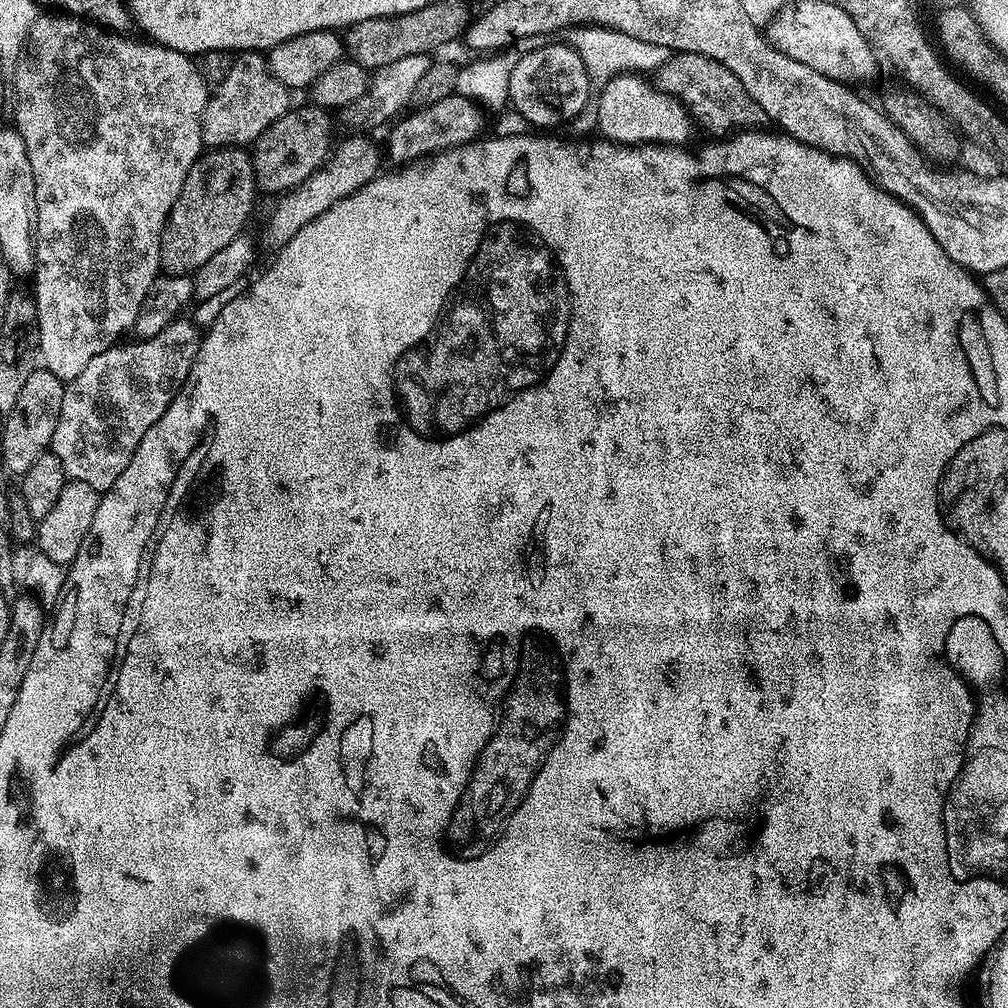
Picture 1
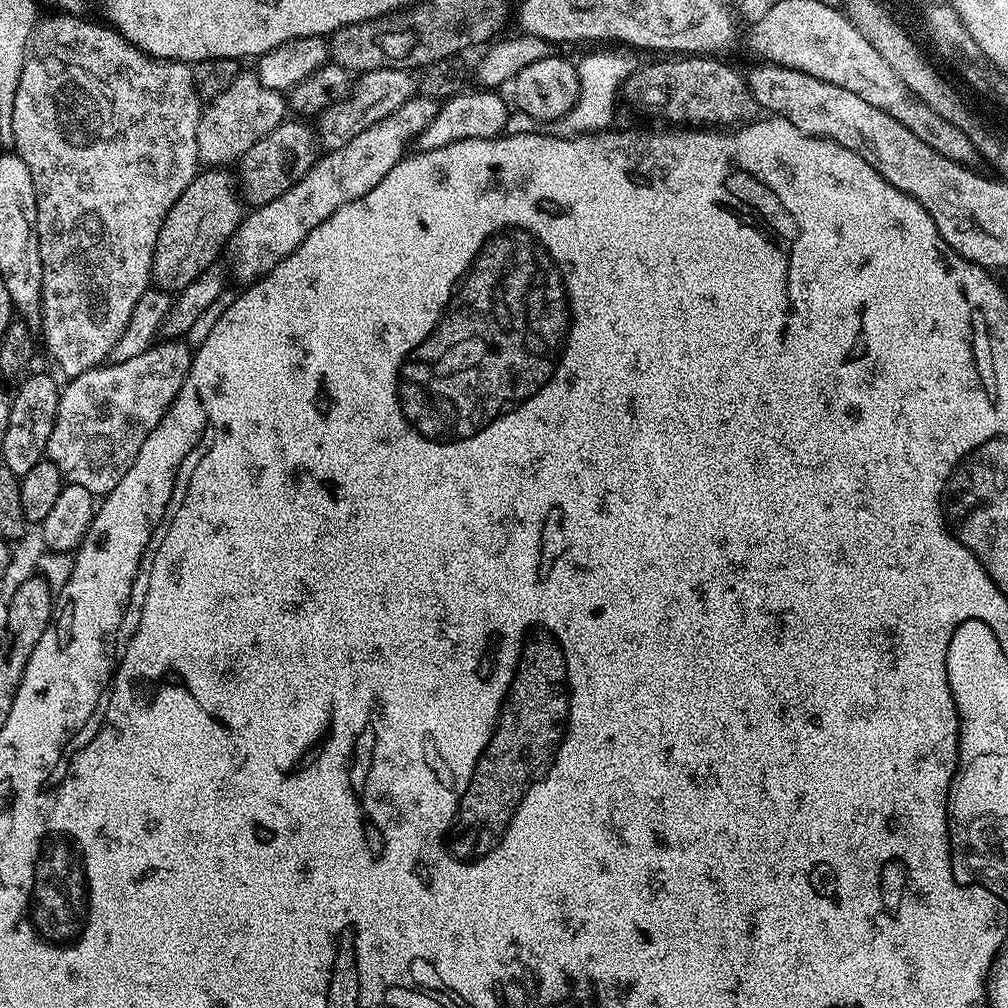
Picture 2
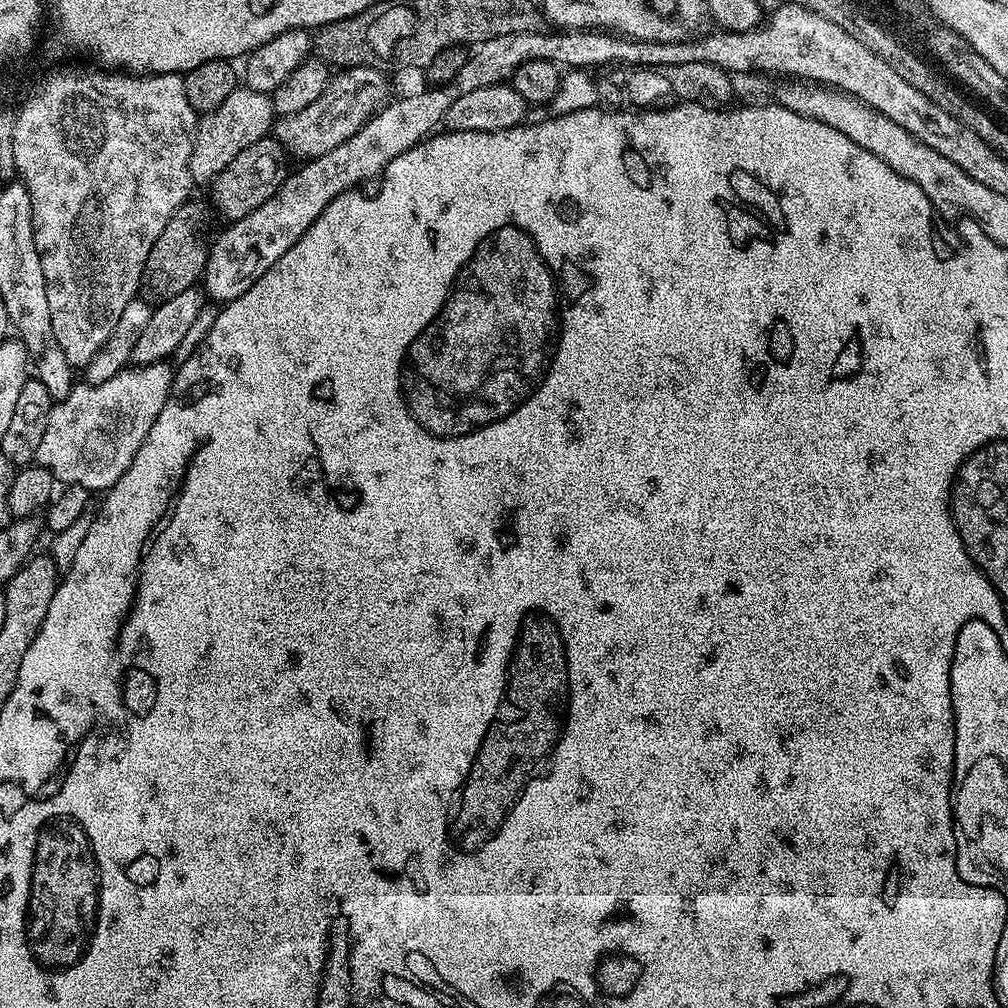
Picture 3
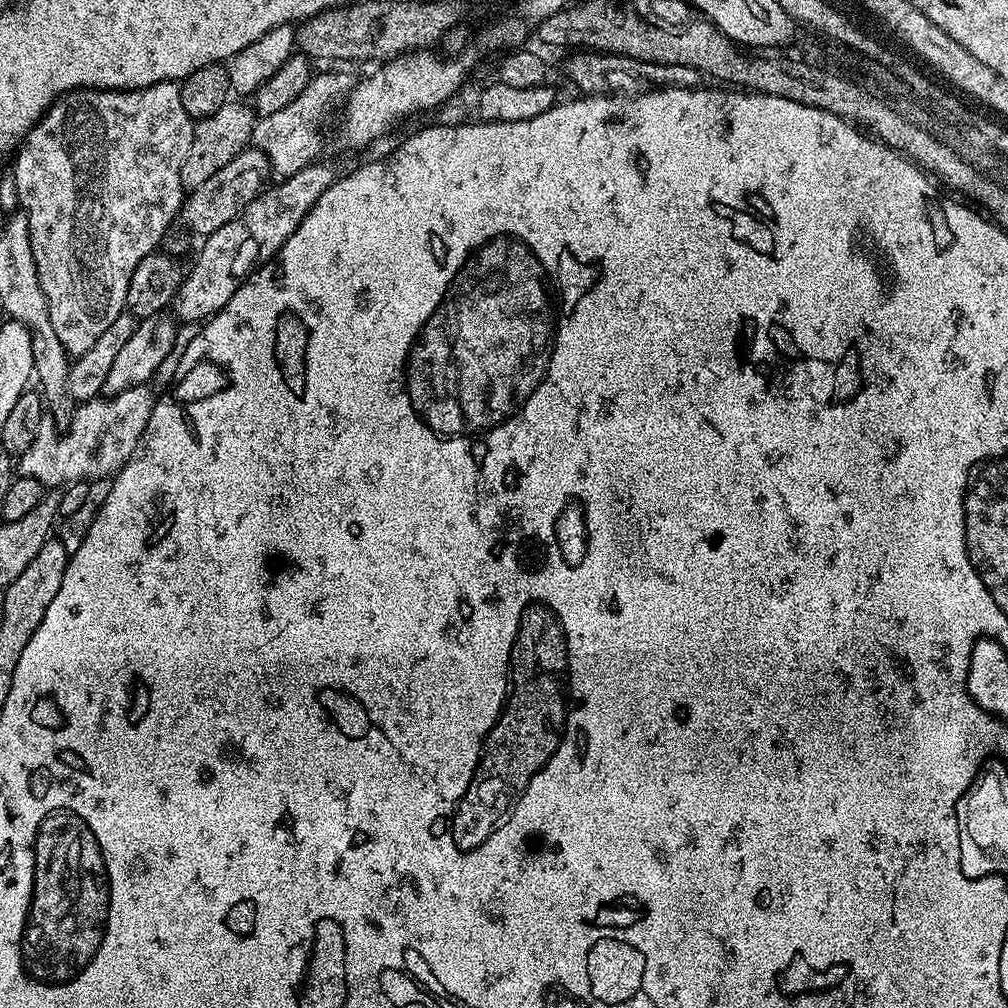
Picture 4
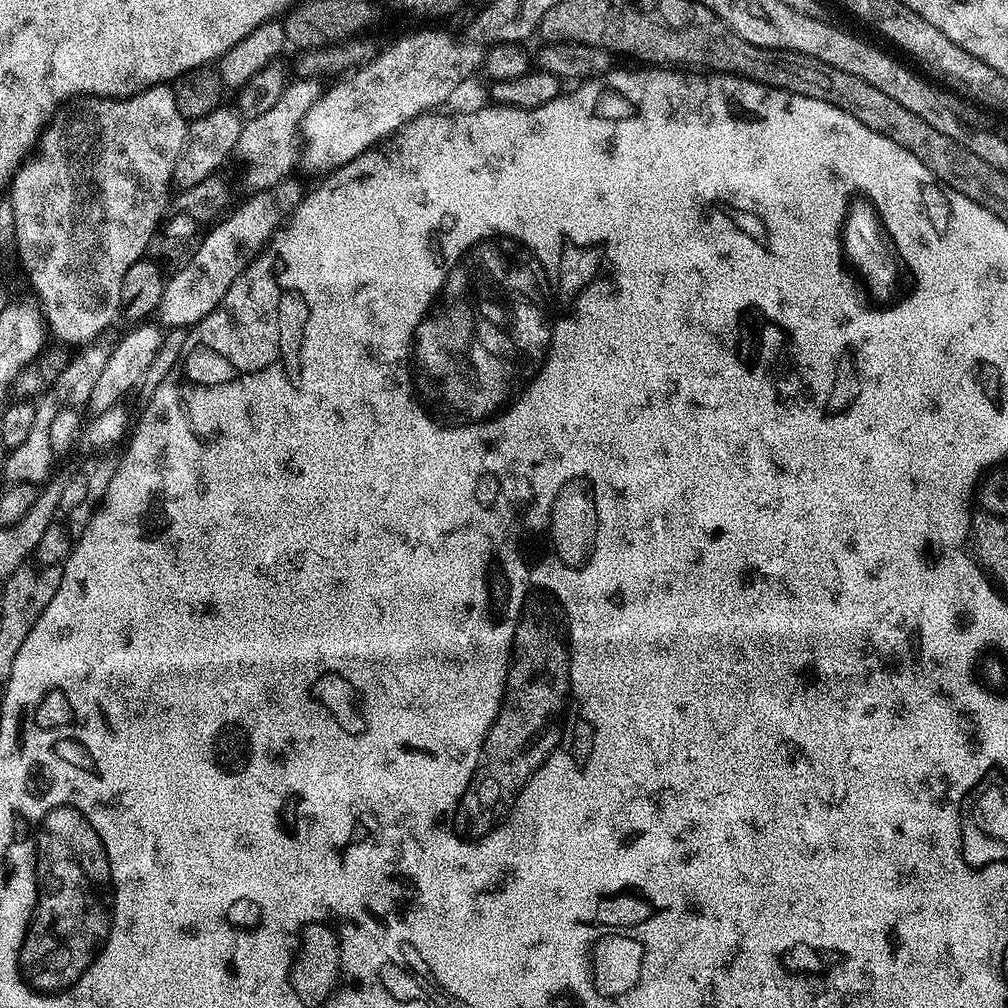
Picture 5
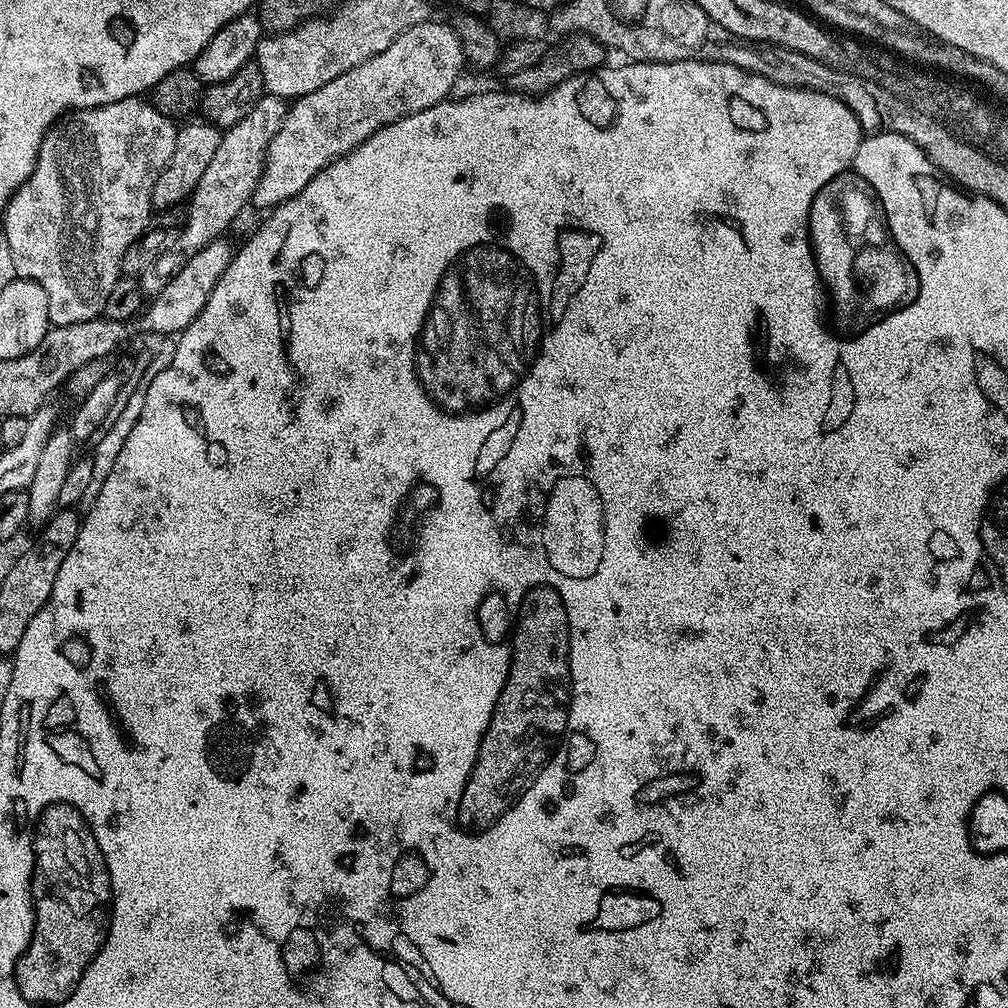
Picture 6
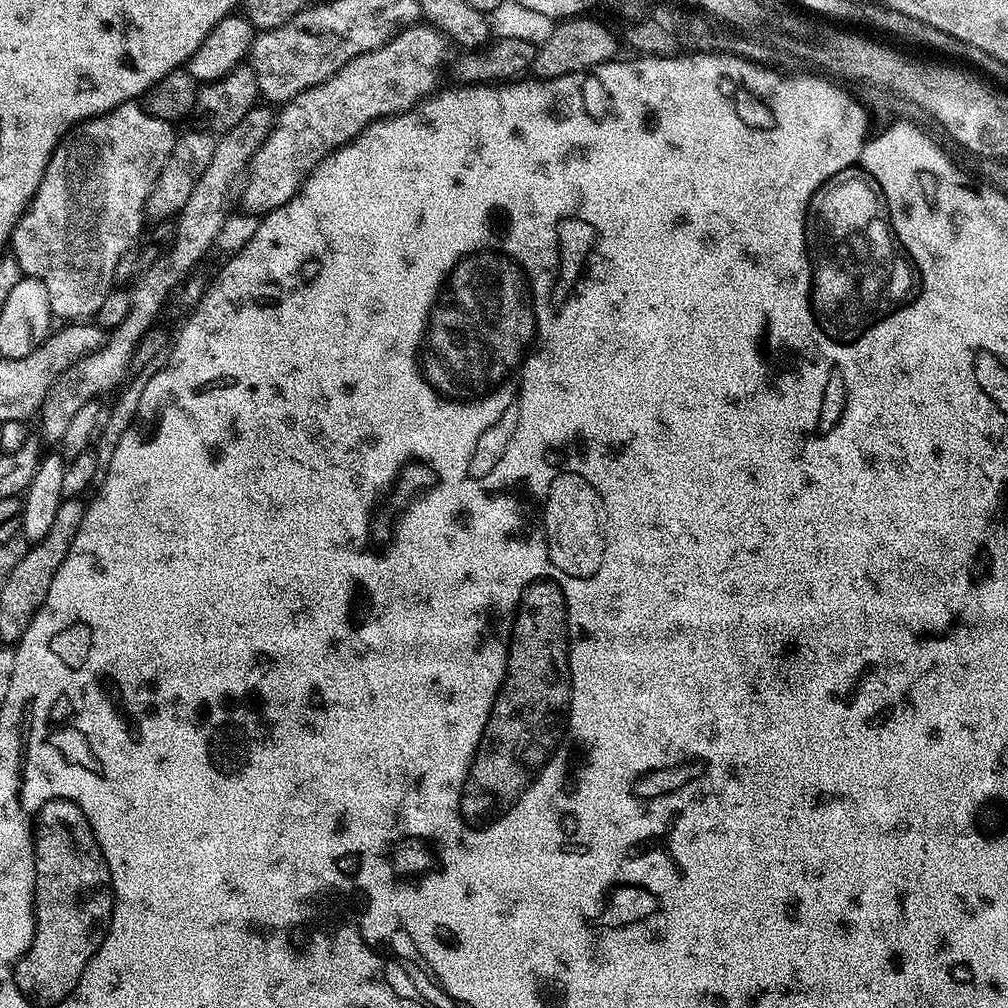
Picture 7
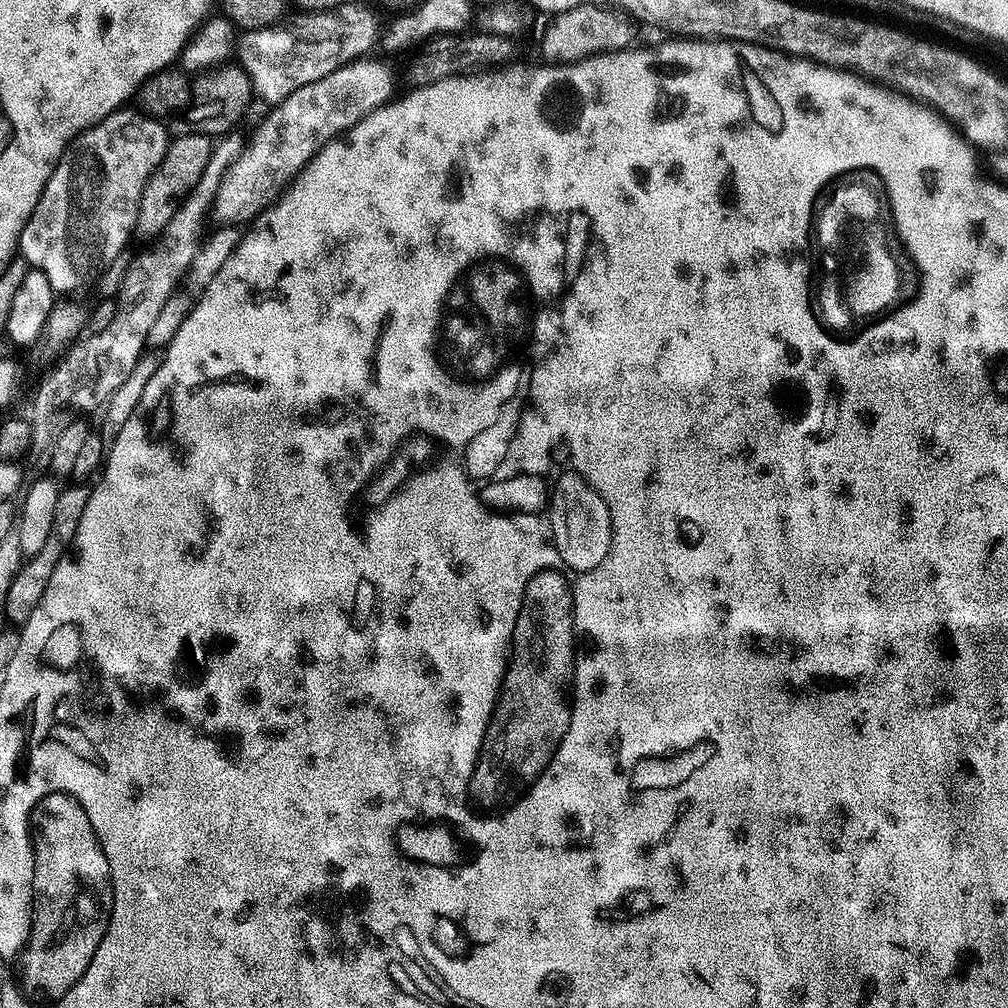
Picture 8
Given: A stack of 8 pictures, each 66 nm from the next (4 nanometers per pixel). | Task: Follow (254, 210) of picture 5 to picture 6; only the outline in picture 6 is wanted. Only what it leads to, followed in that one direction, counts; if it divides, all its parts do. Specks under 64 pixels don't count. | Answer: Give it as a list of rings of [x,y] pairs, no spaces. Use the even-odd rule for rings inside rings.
[[[222,238],[207,244],[202,250],[189,257],[180,272],[161,290],[156,298],[156,303],[148,310],[146,308],[141,315],[143,318],[140,326],[145,331],[144,333],[171,336],[172,333],[175,335],[183,332],[201,312],[233,257],[233,247],[230,248],[226,240]]]

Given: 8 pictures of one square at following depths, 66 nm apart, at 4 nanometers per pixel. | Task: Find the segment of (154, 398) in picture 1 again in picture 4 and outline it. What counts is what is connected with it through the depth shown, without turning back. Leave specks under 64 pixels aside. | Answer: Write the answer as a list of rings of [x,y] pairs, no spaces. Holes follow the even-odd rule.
[[[147,383],[116,395],[109,395],[104,401],[95,398],[75,405],[71,415],[69,431],[59,436],[57,425],[51,417],[44,417],[44,428],[38,426],[38,436],[48,436],[48,464],[44,468],[56,468],[60,476],[39,476],[36,480],[48,488],[67,486],[76,481],[91,482],[105,474],[115,474],[120,467],[136,453],[140,439],[144,436],[146,422],[150,422],[154,403],[153,389]]]

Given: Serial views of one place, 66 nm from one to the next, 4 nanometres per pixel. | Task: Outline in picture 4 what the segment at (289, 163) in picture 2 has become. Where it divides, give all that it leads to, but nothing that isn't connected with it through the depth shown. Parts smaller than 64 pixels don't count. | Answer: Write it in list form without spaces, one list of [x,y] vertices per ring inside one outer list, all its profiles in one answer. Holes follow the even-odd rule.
[[[251,146],[238,153],[222,170],[214,170],[202,186],[191,189],[185,195],[184,203],[180,205],[178,218],[184,222],[191,233],[197,232],[200,238],[214,234],[220,226],[239,215],[244,207],[258,198],[270,180],[270,165],[268,156],[262,150]]]

